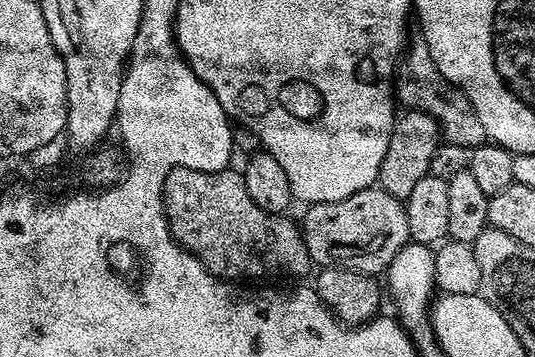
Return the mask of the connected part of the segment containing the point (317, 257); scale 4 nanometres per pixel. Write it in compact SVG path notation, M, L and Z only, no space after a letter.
M378 184L364 188L352 196L344 196L344 200L311 202L305 207L305 210L306 215L300 218L300 233L310 253L311 263L322 268L335 266L357 274L378 276L389 270L393 262L398 261L398 253L410 242L405 201L392 196L392 192L383 190Z

